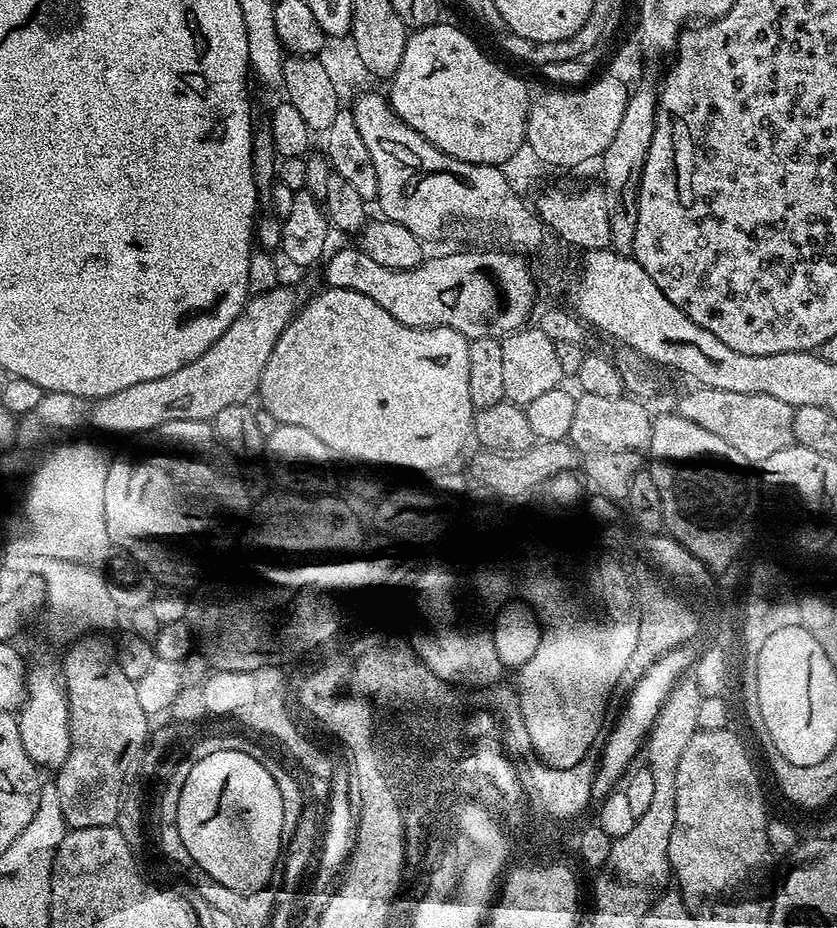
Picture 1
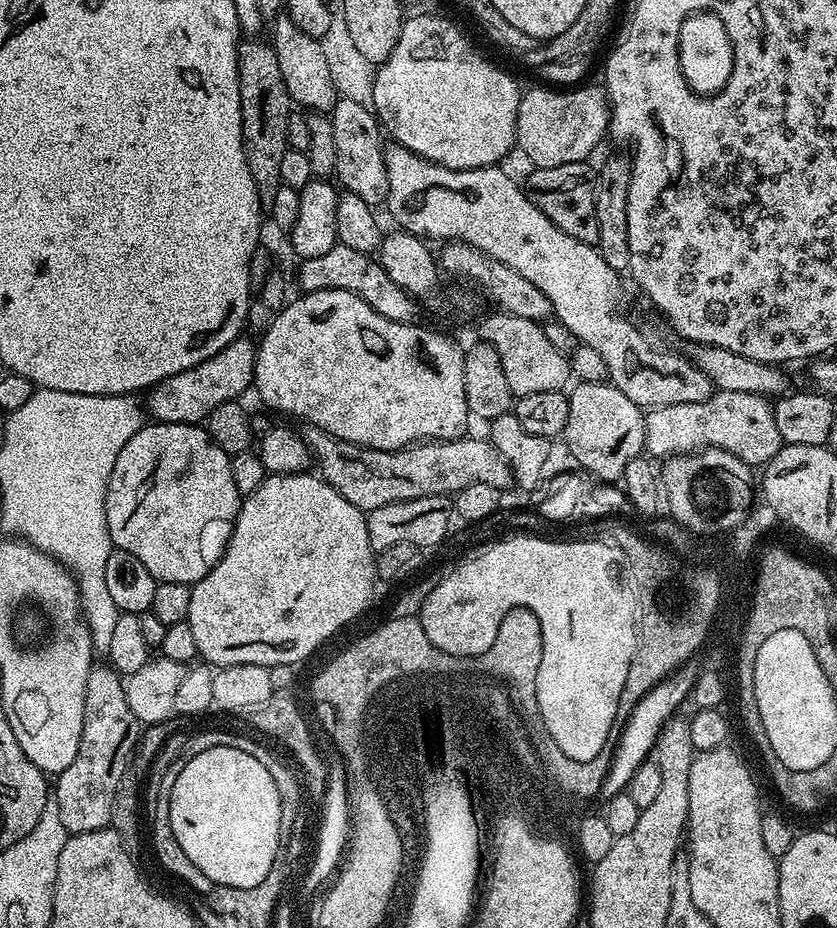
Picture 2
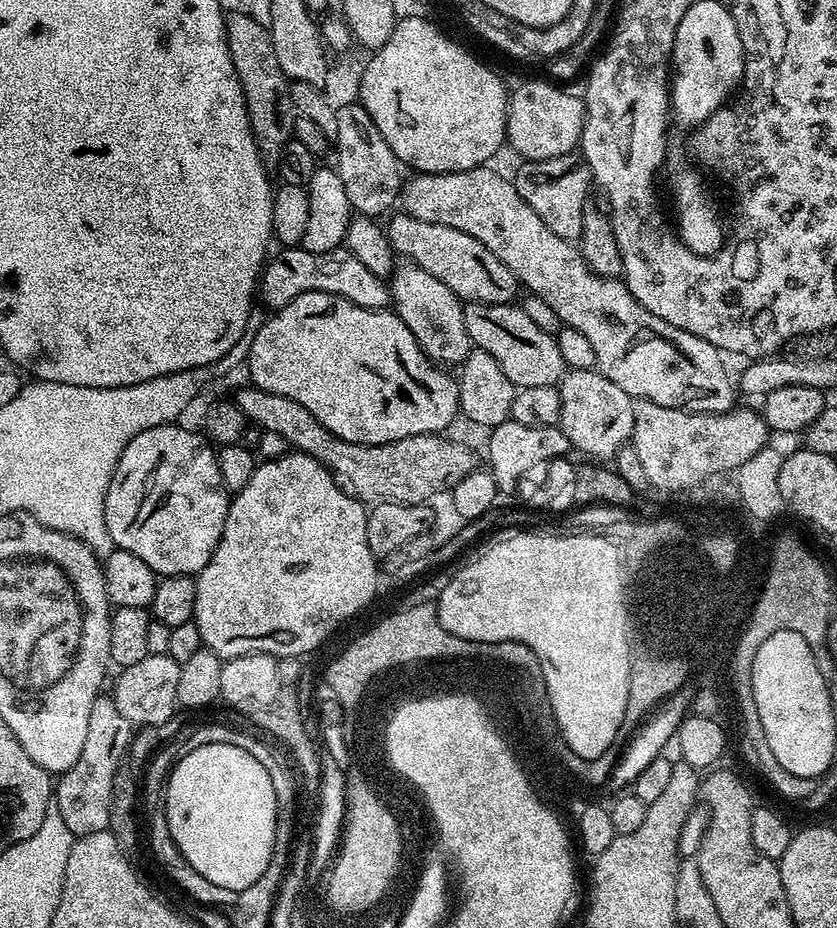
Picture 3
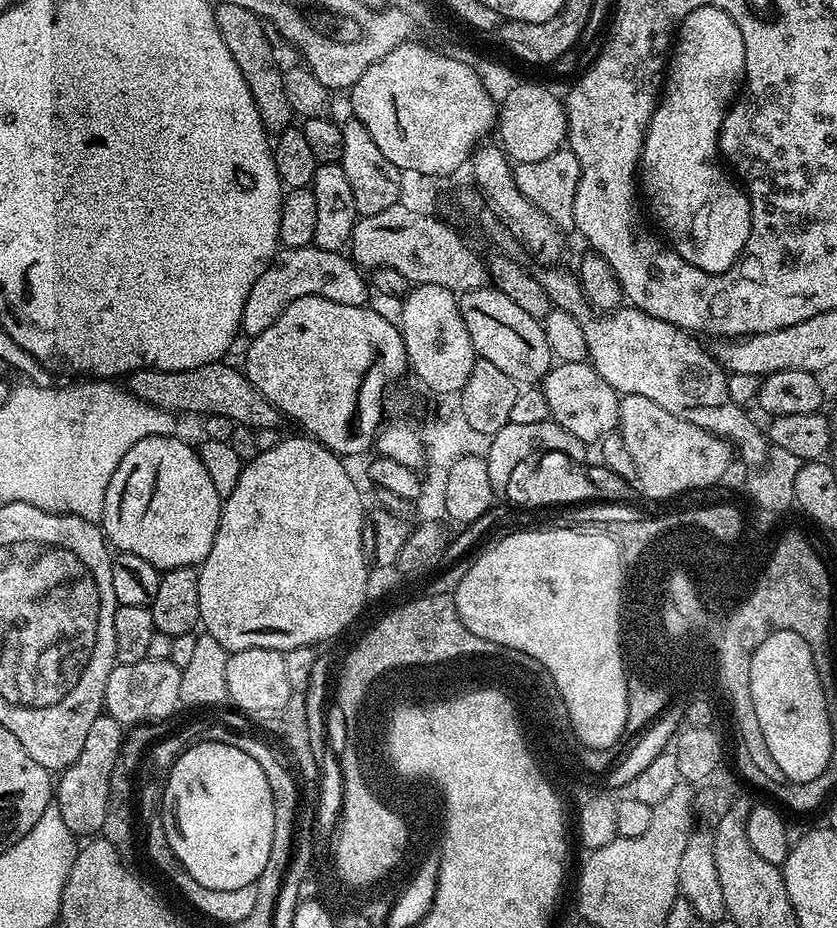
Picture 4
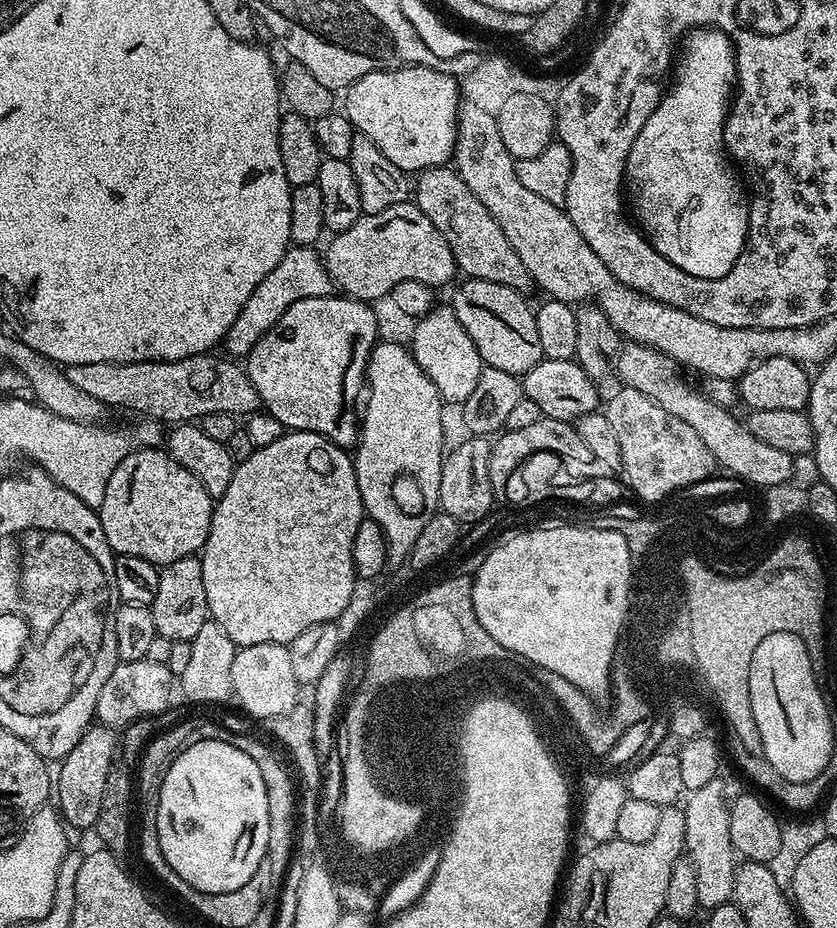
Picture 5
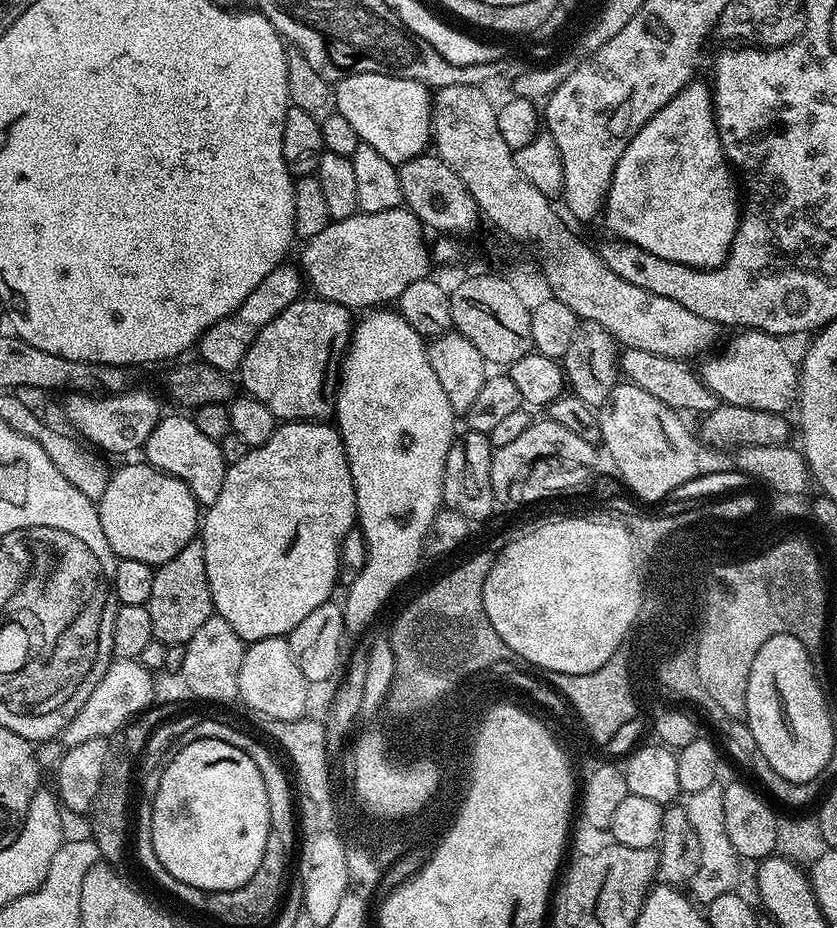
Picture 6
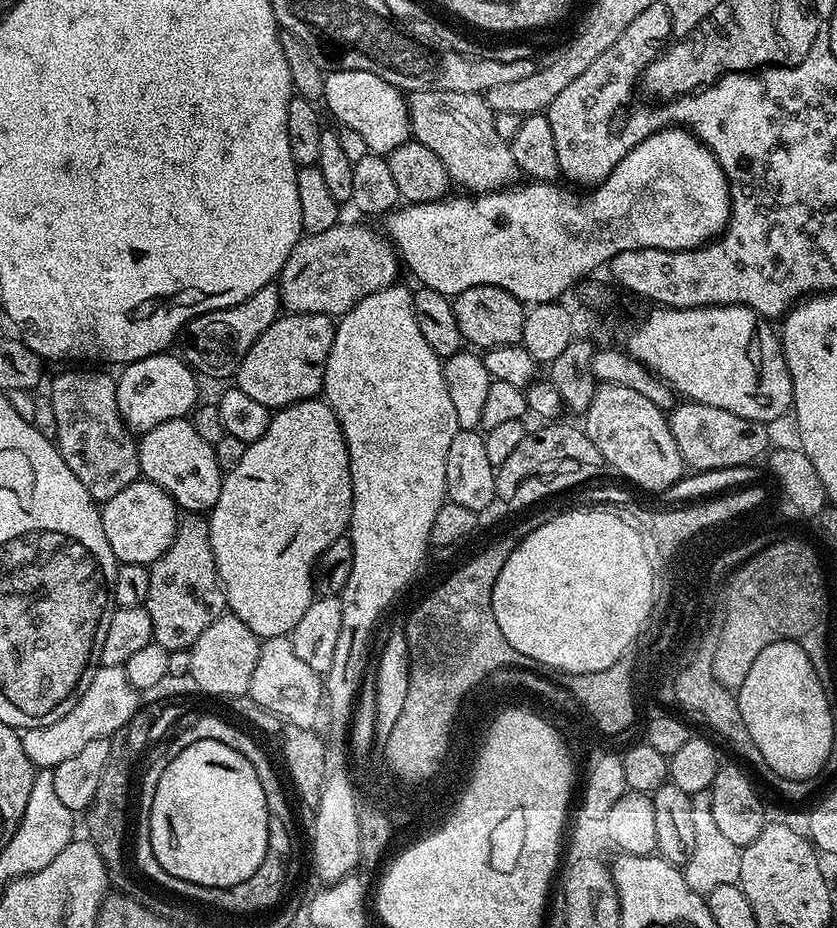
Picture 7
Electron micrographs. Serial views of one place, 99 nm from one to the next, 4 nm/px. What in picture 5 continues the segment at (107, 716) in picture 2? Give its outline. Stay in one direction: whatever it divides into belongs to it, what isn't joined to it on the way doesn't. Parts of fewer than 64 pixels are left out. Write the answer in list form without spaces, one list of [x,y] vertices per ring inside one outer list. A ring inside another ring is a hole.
[[[93,723],[82,734],[82,738],[78,738],[78,746],[74,746],[74,750],[70,750],[70,754],[59,761],[60,773],[57,771],[54,776],[54,796],[60,799],[58,811],[69,829],[95,829],[101,809],[99,801],[104,787],[104,772],[110,768],[108,757],[112,755],[112,731],[105,724]]]

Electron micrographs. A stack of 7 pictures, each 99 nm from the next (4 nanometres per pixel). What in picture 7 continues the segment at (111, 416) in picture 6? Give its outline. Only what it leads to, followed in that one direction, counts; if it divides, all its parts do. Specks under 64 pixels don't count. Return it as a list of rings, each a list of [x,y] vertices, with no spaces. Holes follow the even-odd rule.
[[[172,354],[151,355],[123,367],[116,383],[116,397],[119,414],[129,431],[136,434],[149,432],[162,422],[187,417],[196,406],[199,399],[197,375],[181,357]]]

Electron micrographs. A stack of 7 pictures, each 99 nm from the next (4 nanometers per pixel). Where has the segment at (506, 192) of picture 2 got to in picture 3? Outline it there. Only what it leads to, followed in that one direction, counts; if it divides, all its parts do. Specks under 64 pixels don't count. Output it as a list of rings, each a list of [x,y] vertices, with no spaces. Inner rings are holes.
[[[481,166],[479,168],[471,168],[470,170],[462,170],[461,172],[426,172],[416,174],[405,183],[402,189],[402,208],[407,215],[418,218],[422,222],[434,222],[442,226],[454,226],[454,230],[462,230],[466,234],[470,234],[470,238],[478,238],[478,242],[482,242],[482,246],[486,246],[486,250],[490,250],[490,254],[494,254],[494,258],[498,258],[498,262],[503,264],[516,275],[516,279],[531,295],[542,298],[542,302],[546,302],[546,306],[550,306],[550,310],[554,310],[554,314],[558,314],[561,325],[566,328],[578,330],[578,334],[583,334],[590,341],[590,346],[594,346],[594,358],[596,359],[596,368],[606,378],[610,378],[610,382],[614,382],[614,386],[622,386],[622,390],[626,390],[626,394],[636,400],[649,400],[658,406],[670,406],[678,410],[686,410],[687,412],[728,412],[734,406],[732,400],[732,392],[734,396],[734,380],[728,377],[728,372],[724,369],[725,357],[720,349],[715,348],[710,342],[706,342],[702,338],[698,338],[694,334],[690,334],[686,330],[678,330],[678,326],[670,326],[670,322],[662,322],[662,318],[658,318],[658,314],[650,314],[650,310],[646,310],[646,306],[642,306],[634,298],[634,294],[630,294],[630,290],[624,284],[623,279],[607,280],[598,274],[594,274],[590,270],[590,266],[582,258],[579,247],[571,240],[563,240],[558,238],[558,234],[554,234],[554,230],[550,230],[546,226],[546,222],[542,222],[542,218],[538,218],[538,214],[534,214],[534,210],[530,210],[530,206],[526,206],[526,202],[522,202],[522,194],[518,194],[515,183],[511,179],[508,180],[504,176],[499,176],[492,169],[492,166]]]

